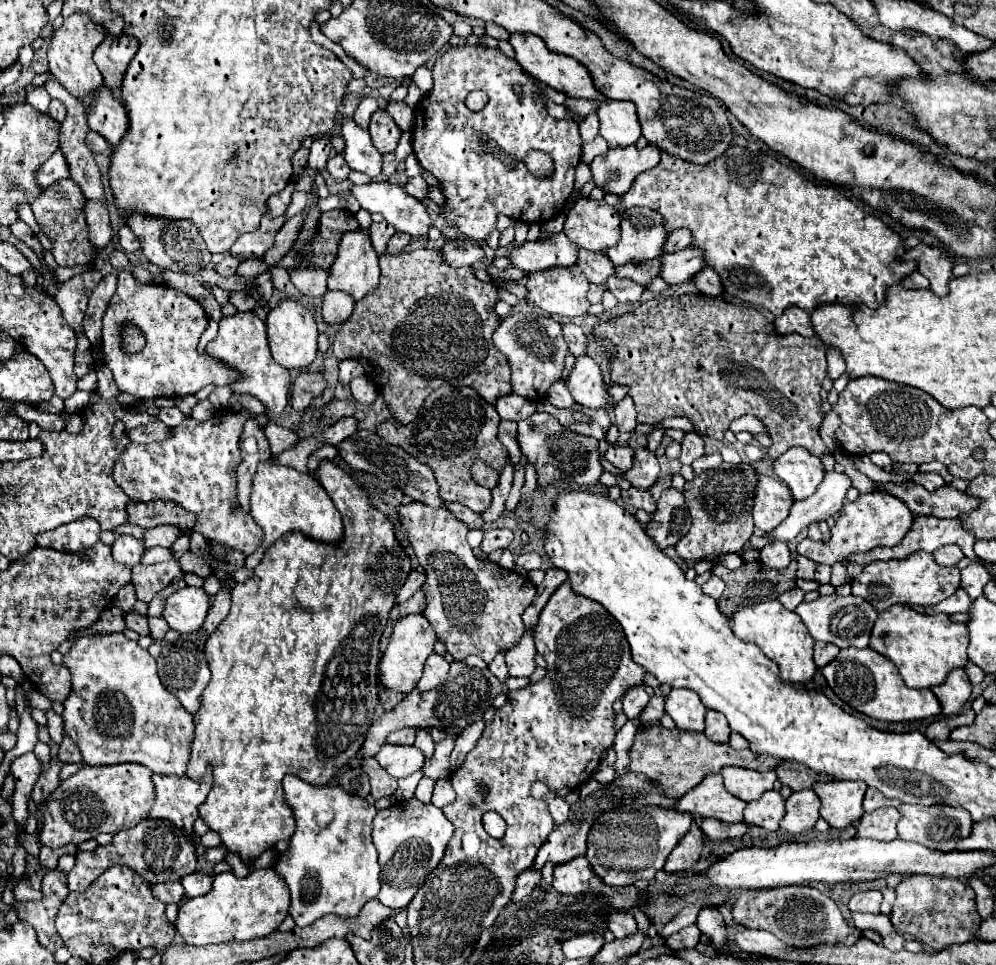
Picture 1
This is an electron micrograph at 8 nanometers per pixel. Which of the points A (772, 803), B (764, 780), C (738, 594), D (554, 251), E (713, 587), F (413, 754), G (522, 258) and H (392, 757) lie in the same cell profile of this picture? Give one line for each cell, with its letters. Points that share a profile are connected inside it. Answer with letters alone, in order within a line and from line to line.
A
B
C
D G
E
F H

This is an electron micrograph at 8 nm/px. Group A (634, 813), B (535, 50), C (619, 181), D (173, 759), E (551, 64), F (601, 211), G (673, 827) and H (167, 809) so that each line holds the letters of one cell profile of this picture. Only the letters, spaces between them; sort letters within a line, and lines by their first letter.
A G
B E
C
D
F
H

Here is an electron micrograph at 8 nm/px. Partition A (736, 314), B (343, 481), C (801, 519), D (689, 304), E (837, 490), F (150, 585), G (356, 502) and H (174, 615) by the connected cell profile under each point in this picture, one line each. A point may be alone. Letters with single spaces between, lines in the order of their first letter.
A D
B G
C E
F
H

